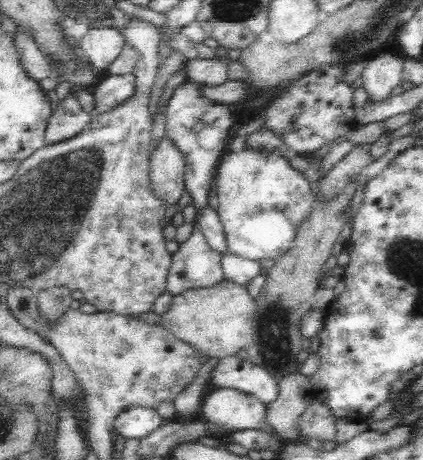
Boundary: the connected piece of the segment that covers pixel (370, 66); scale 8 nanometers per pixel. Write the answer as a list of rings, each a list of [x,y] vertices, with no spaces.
[[[380,54],[365,63],[362,74],[363,88],[368,95],[368,105],[383,104],[389,97],[392,97],[392,91],[399,86],[401,80],[402,64],[404,59],[394,54]]]

